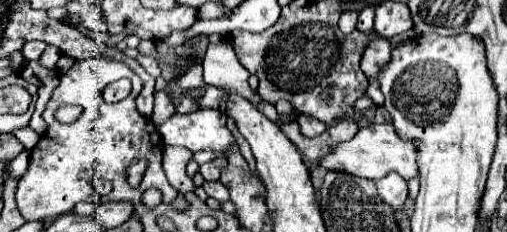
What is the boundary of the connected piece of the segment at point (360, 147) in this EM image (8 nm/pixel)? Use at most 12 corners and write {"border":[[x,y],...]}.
{"border":[[389,122],[333,144],[319,164],[379,180],[419,174],[415,144]]}

